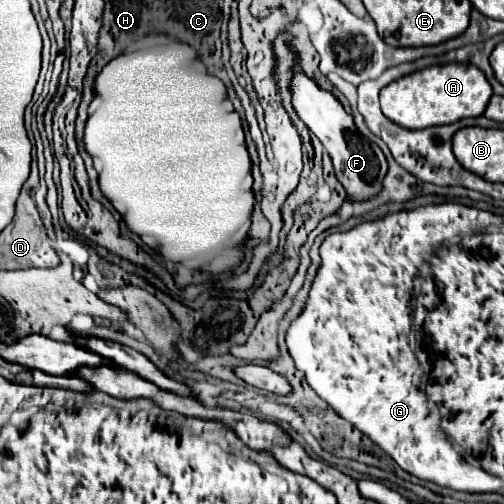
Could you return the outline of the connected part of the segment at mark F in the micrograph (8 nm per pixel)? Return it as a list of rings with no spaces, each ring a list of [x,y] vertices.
[[[287,43],[287,49],[293,55],[293,75],[289,81],[291,103],[293,103],[293,109],[297,111],[299,119],[309,127],[309,131],[323,143],[323,147],[331,155],[335,175],[341,181],[341,185],[345,187],[347,195],[351,195],[357,201],[377,195],[381,189],[381,177],[385,177],[385,171],[387,171],[387,161],[385,161],[381,149],[375,143],[371,143],[369,139],[361,139],[361,133],[357,131],[357,127],[353,123],[353,115],[343,109],[341,101],[331,91],[319,87],[311,77],[307,77],[307,73],[301,69],[299,55],[293,47],[293,43]]]

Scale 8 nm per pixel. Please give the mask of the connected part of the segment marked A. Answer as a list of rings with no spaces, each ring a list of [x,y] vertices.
[[[465,63],[431,65],[421,71],[403,75],[381,89],[381,109],[385,117],[405,129],[425,129],[433,125],[449,125],[463,117],[477,117],[485,111],[493,89],[481,69]]]

